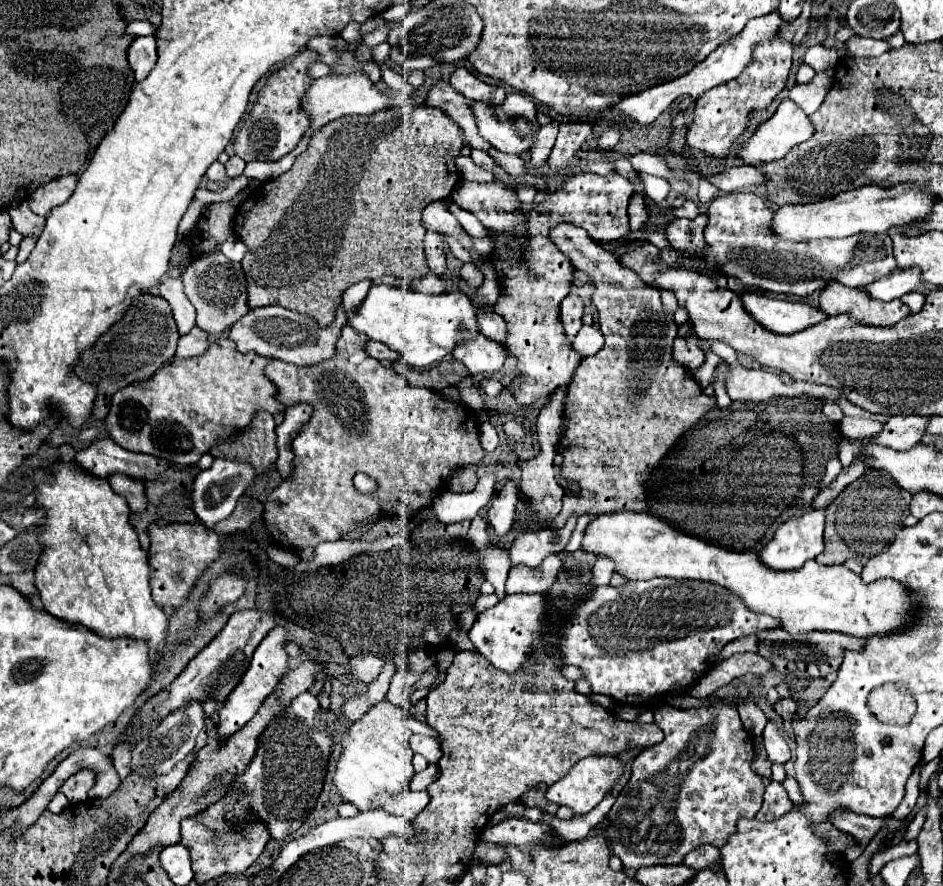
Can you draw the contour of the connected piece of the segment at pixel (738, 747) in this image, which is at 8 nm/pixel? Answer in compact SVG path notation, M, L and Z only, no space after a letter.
M725 698L717 706L701 708L673 708L669 704L655 710L655 724L665 732L663 742L643 748L631 764L631 778L619 792L607 820L607 844L611 852L621 858L623 868L639 870L653 864L681 864L689 850L703 844L717 848L725 846L729 836L737 832L737 818L753 818L763 802L761 776L751 770L753 736L743 728L737 700Z

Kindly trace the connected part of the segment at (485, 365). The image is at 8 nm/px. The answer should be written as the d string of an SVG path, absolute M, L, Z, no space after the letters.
M481 332L463 344L457 344L453 358L463 362L471 374L493 374L505 362L505 346L485 338Z

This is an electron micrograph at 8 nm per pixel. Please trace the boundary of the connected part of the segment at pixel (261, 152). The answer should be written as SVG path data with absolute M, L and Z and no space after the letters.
M305 48L289 64L285 64L281 70L273 72L267 78L263 90L259 92L257 102L253 104L251 112L247 114L243 126L237 134L235 154L239 158L243 158L245 162L251 162L251 160L277 162L299 144L299 140L311 126L311 118L303 110L303 96L307 94L309 84L315 80L309 76L309 66L313 62L321 62L321 56L315 50Z

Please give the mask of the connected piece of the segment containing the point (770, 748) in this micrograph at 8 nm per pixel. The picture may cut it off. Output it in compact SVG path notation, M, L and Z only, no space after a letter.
M771 720L767 722L767 726L765 726L762 736L765 750L767 750L767 758L769 758L771 762L787 762L787 760L791 758L787 742L781 738L777 726L775 726Z

